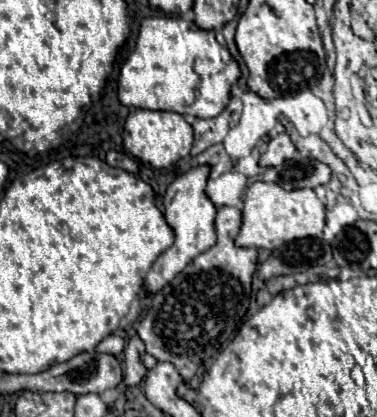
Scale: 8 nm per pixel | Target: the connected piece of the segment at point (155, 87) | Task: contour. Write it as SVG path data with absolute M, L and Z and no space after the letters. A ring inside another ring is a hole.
M146 18L140 24L134 52L120 68L118 100L124 106L144 110L170 110L196 118L214 118L230 100L232 64L236 82L240 76L238 62L232 62L230 52L216 42L214 32L200 32L194 22L182 18Z

